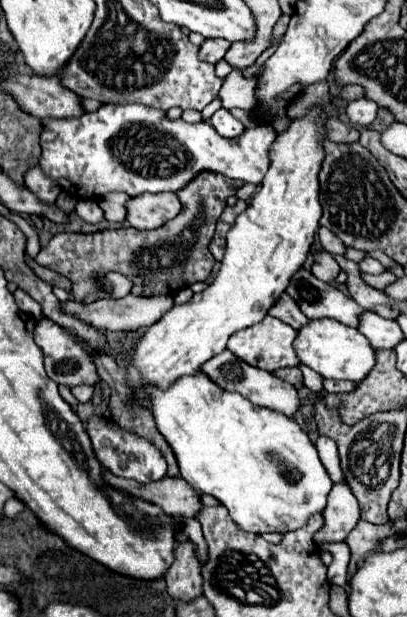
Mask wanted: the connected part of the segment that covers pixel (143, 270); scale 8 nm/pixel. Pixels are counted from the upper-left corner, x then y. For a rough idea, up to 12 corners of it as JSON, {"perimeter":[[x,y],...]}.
{"perimeter":[[201,172],[155,230],[63,232],[37,262],[73,298],[119,272],[135,296],[211,276],[219,216],[245,182]]}

